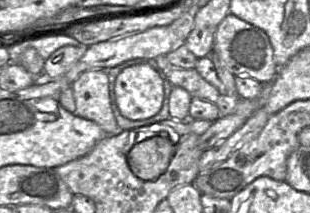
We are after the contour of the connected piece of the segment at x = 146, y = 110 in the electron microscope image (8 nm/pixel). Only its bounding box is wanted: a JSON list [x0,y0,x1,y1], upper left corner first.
[114,64,164,120]

